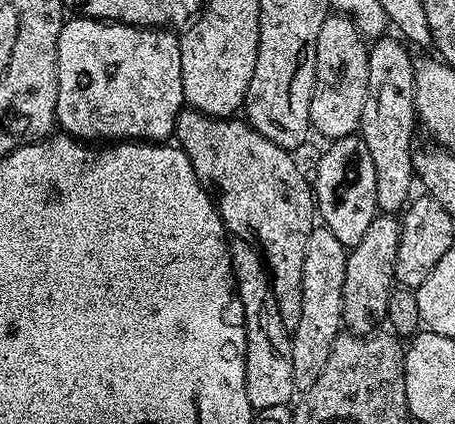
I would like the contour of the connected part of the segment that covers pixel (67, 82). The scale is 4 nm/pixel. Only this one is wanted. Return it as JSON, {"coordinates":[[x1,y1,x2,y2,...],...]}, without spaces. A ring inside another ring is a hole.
{"coordinates":[[71,17,57,37,57,113,60,132,72,139,95,141,146,141,163,143,175,134,175,122,184,110,181,85,181,45,171,29,130,27,128,23,109,23,105,19]]}

